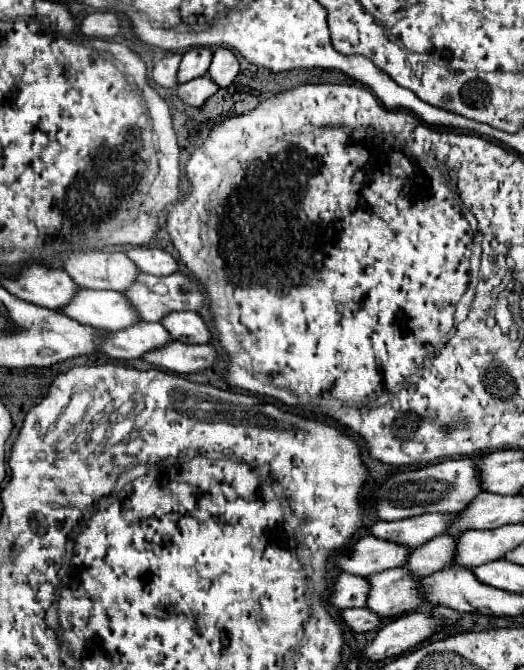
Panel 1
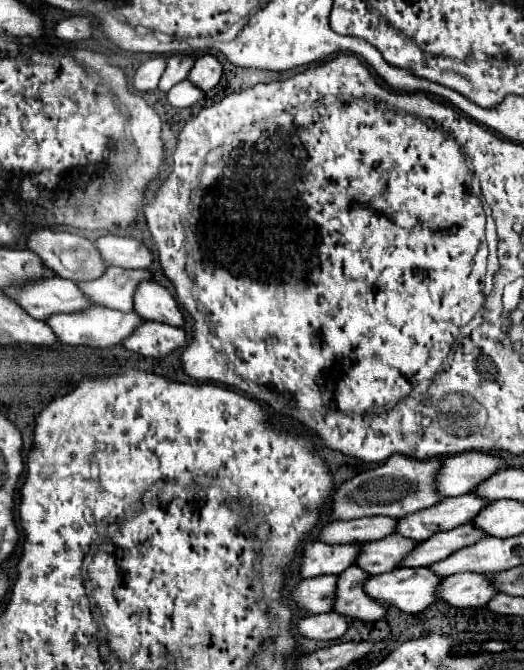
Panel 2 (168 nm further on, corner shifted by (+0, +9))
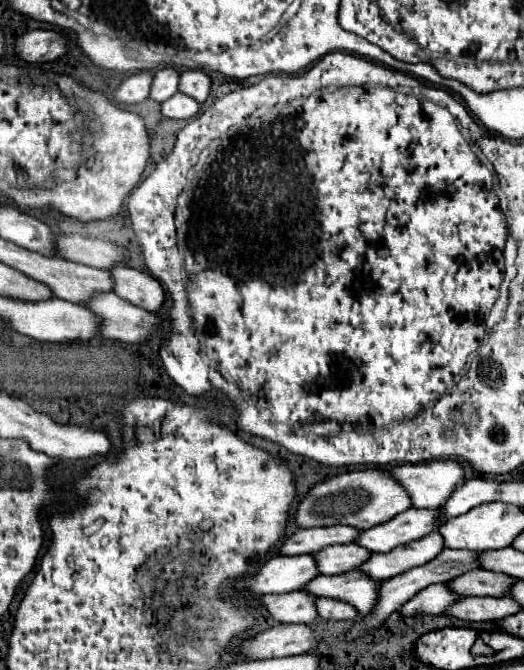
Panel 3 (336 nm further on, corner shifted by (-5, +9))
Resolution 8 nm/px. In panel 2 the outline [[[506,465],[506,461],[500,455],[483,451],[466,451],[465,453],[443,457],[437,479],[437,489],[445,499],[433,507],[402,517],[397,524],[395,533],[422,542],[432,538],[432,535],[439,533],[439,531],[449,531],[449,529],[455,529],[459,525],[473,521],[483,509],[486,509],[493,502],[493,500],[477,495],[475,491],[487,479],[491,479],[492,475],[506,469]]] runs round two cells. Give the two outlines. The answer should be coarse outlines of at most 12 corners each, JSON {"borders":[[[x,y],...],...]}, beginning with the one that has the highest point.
{"borders":[[[495,453],[443,457],[437,489],[443,497],[473,493],[506,469]],[[475,492],[402,517],[417,542],[473,521],[492,502]]]}

